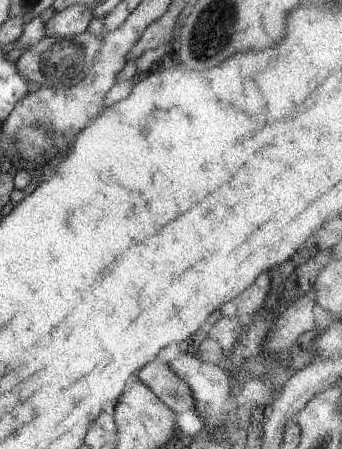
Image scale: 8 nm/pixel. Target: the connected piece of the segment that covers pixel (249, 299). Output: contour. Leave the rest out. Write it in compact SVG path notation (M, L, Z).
M262 272L252 286L248 286L240 296L232 298L230 302L220 306L222 316L229 316L239 319L248 319L260 311L264 299L270 288L270 278L266 272Z

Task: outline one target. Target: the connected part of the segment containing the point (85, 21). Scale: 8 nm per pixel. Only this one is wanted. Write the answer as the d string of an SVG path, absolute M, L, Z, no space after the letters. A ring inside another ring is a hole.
M72 5L56 12L45 25L46 37L71 37L86 32L93 10L86 5Z

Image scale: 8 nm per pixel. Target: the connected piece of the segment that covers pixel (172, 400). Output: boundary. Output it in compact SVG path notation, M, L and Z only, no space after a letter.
M159 358L146 364L138 372L136 379L153 390L154 394L175 413L192 410L196 404L190 385L184 382L167 362L163 362Z

